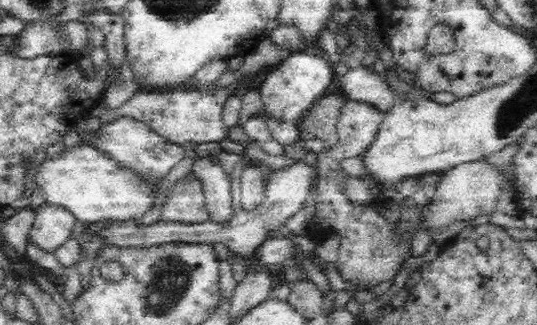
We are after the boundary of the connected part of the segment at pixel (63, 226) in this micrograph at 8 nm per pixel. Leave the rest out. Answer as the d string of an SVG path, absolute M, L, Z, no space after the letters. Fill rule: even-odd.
M46 202L37 207L36 211L30 230L24 236L24 250L20 256L27 256L26 244L34 244L46 252L54 252L71 238L75 218L70 212Z

